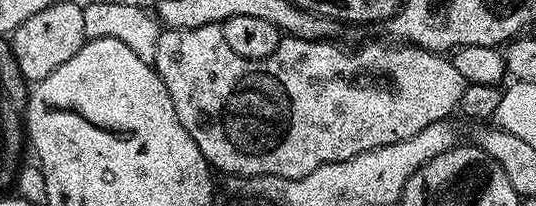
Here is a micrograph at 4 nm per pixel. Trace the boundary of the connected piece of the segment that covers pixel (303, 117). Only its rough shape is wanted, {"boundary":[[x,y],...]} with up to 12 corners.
{"boundary":[[166,28],[216,172],[304,179],[456,114],[446,54]]}

